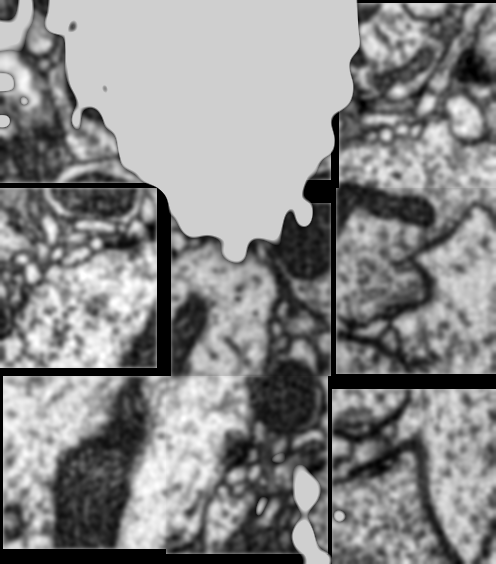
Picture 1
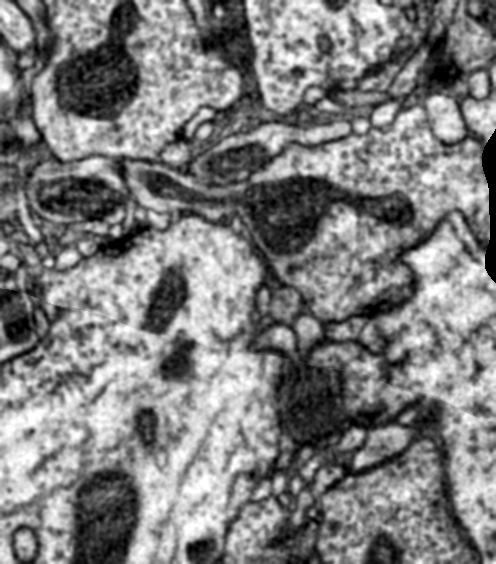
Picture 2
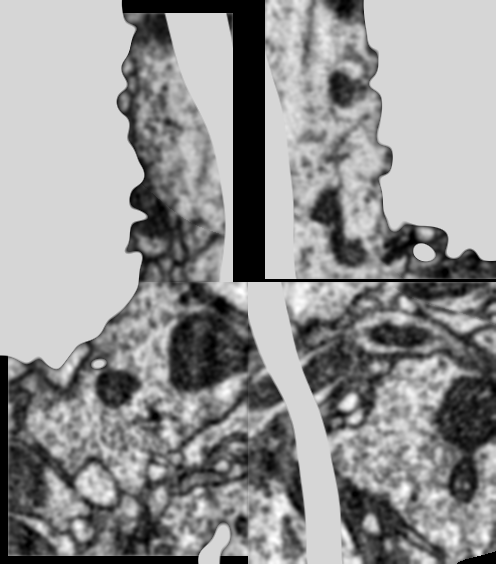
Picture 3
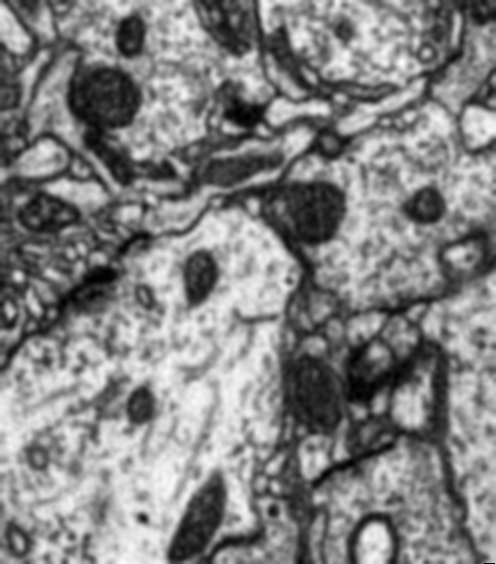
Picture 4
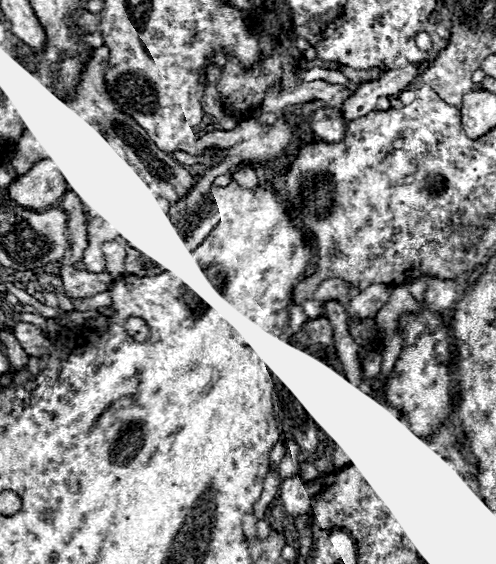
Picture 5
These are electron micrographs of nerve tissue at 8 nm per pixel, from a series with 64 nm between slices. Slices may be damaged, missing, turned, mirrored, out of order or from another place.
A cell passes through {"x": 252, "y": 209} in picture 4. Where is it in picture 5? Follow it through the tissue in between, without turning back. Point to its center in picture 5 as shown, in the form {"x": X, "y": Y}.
{"x": 246, "y": 177}

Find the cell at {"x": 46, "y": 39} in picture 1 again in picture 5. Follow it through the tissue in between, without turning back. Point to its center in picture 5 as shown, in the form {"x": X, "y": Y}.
{"x": 15, "y": 6}

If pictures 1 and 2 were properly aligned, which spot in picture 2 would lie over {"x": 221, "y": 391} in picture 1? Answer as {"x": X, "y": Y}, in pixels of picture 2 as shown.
{"x": 241, "y": 406}

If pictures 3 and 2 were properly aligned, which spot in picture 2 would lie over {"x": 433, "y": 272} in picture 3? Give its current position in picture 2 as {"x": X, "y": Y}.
{"x": 94, "y": 211}

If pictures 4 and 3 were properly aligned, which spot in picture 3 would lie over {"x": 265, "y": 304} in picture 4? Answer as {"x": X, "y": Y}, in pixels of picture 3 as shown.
{"x": 204, "y": 265}

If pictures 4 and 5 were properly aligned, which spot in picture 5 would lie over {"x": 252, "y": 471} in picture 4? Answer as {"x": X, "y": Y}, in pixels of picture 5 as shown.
{"x": 238, "y": 508}

